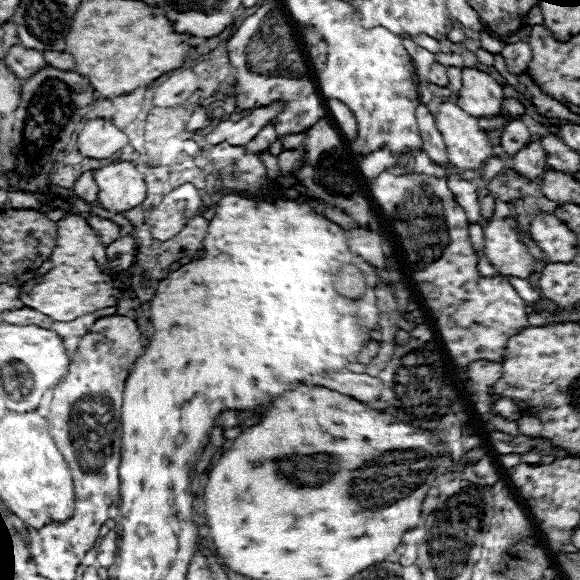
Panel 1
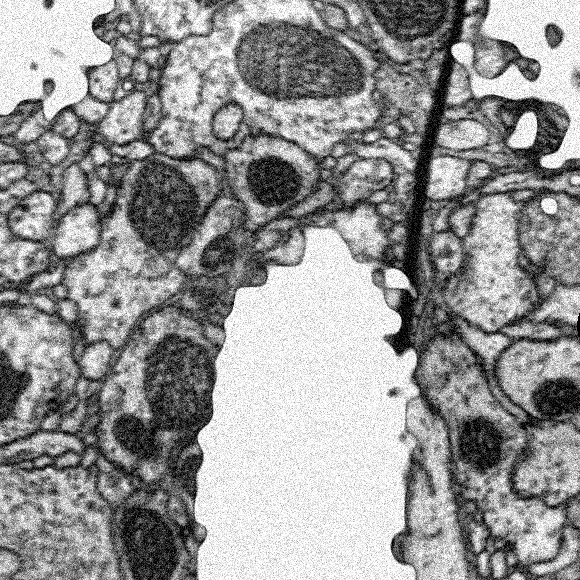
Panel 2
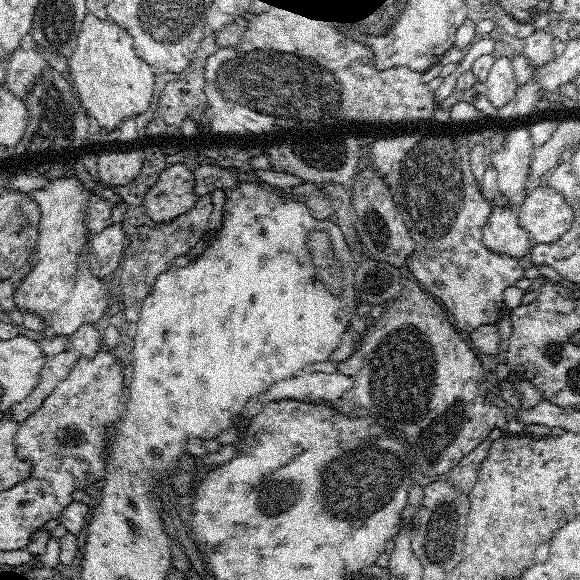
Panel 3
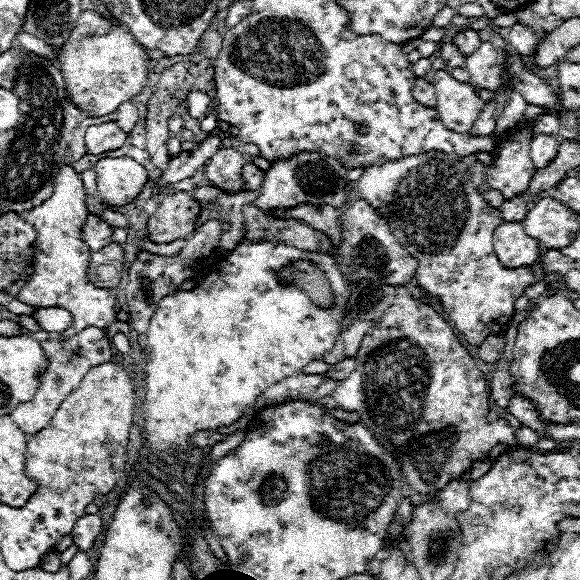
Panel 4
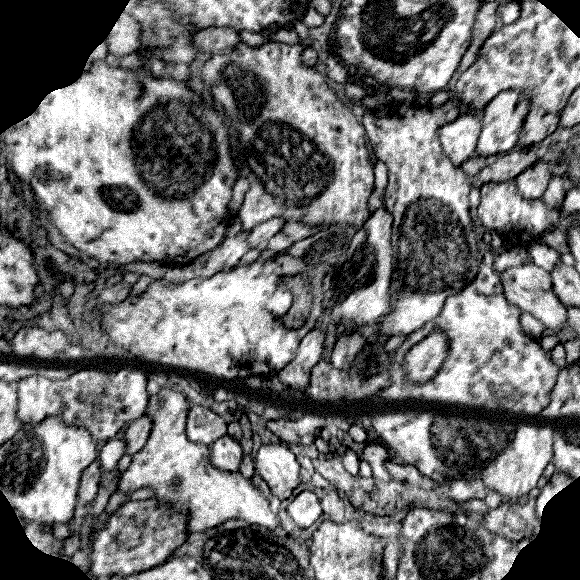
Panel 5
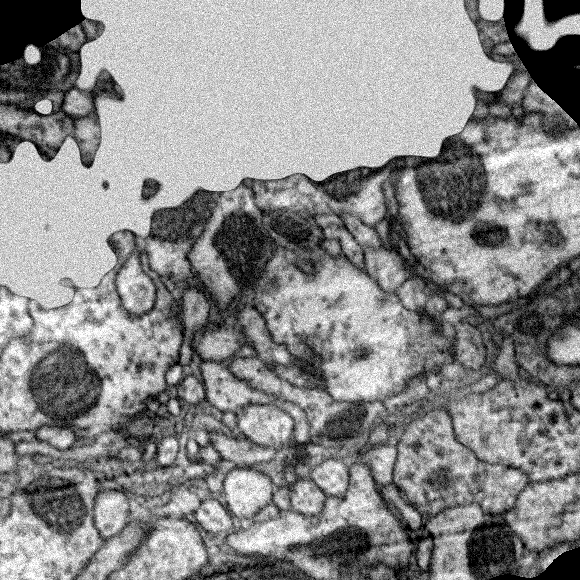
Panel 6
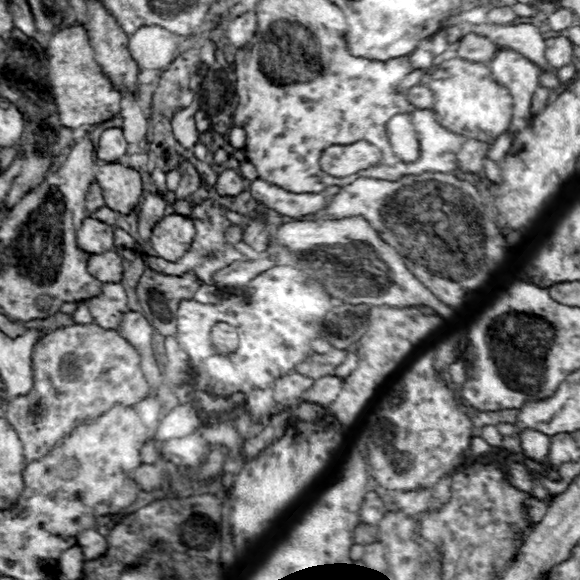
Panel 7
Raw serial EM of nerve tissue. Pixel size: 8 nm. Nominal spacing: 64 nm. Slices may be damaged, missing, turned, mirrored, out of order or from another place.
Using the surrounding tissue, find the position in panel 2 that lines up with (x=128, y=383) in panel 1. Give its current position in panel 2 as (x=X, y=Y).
(x=439, y=405)

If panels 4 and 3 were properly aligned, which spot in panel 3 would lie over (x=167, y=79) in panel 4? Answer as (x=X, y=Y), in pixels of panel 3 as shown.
(x=162, y=96)

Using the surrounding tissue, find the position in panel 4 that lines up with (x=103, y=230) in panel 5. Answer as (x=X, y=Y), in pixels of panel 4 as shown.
(x=235, y=487)

